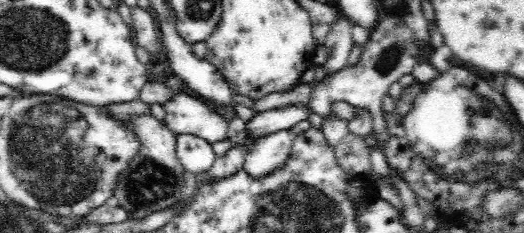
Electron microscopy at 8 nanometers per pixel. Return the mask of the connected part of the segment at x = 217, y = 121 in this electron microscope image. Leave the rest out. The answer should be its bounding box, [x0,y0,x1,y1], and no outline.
[161,93,229,145]

